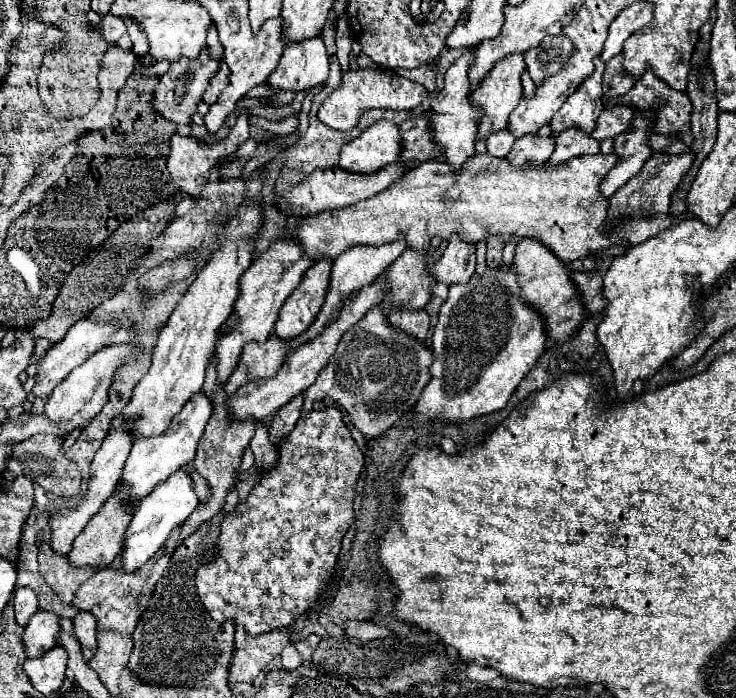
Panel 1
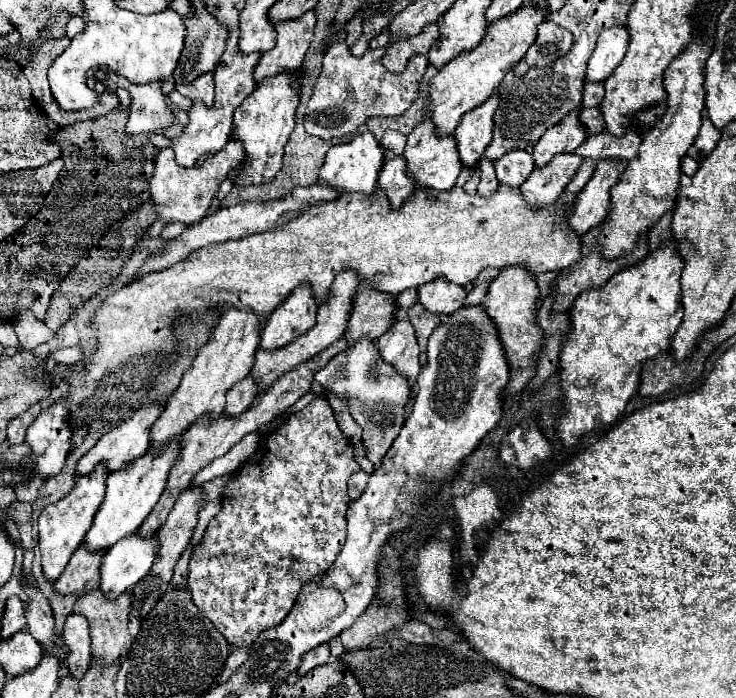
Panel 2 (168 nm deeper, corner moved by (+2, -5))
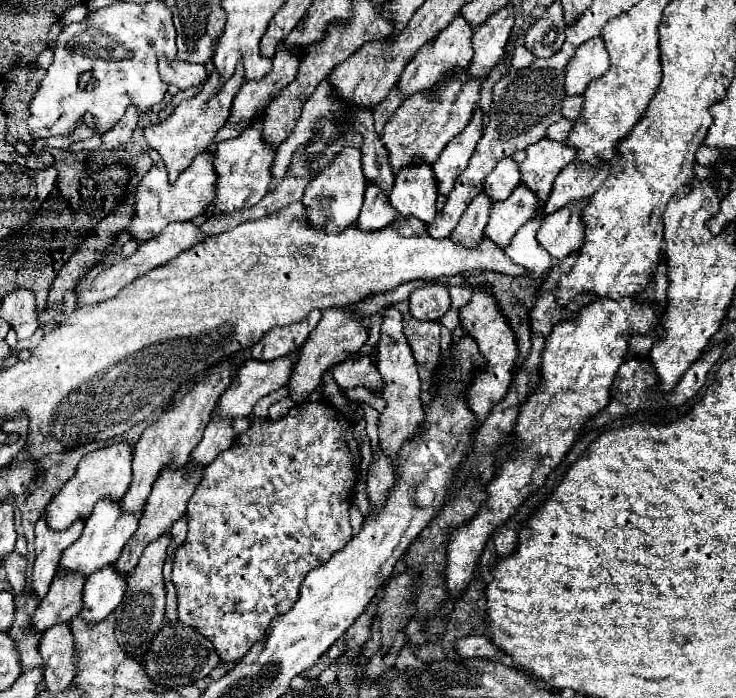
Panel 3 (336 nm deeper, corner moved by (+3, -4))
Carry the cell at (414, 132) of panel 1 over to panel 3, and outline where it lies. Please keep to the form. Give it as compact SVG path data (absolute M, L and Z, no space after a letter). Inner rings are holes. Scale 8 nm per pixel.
M367 182L365 202L357 218L361 230L379 230L397 218L397 210L389 204L389 194L377 186L377 182Z

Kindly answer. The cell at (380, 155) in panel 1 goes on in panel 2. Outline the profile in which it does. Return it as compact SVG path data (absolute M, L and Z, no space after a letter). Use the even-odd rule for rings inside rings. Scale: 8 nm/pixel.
M366 131L366 133L356 135L348 143L340 143L340 145L330 147L330 151L326 153L324 165L320 167L318 181L334 187L340 193L358 191L358 193L364 193L364 195L372 195L374 189L376 189L376 181L378 181L376 175L382 169L382 163L384 163L384 149L374 139L374 135Z

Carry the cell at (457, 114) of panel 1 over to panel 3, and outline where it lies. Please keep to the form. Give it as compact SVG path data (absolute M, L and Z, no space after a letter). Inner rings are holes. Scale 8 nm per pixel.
M431 164L403 166L391 190L391 204L401 216L417 216L429 224L437 216L437 180Z

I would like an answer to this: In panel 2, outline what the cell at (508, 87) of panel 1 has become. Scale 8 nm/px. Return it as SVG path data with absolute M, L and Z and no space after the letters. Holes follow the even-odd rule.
M494 93L490 99L486 99L482 105L472 109L464 115L462 123L454 131L458 155L462 159L462 169L476 165L482 151L490 143L492 137L492 115L498 107L498 93Z

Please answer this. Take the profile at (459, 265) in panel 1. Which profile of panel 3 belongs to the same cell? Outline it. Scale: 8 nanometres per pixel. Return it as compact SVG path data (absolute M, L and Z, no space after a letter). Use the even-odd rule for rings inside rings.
M421 286L409 296L409 310L419 320L439 320L451 308L447 286Z

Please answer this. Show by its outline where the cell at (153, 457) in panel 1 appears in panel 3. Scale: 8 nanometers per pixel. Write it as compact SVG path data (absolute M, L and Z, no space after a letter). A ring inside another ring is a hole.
M101 498L97 502L97 506L93 508L93 514L87 518L81 538L63 552L59 566L63 570L71 570L71 572L79 572L79 574L87 576L87 574L91 574L91 572L95 572L95 570L99 570L99 568L103 568L107 564L117 562L125 542L135 534L141 516L143 516L143 512L133 514L133 512L123 510L121 502L117 502L117 500Z

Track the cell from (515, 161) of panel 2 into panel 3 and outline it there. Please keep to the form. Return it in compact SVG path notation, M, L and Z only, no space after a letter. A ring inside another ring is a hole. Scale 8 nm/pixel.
M503 158L495 170L485 178L483 190L497 202L511 196L513 188L521 182L519 164L513 158Z

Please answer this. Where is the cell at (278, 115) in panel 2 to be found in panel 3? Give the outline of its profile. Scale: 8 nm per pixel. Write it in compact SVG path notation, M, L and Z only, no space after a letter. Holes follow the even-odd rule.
M263 116L255 118L255 122L243 130L239 136L229 138L225 142L217 144L217 196L207 206L207 214L219 214L219 212L233 212L241 208L255 206L269 190L269 184L273 180L271 166L275 160L277 150L271 148L263 138Z

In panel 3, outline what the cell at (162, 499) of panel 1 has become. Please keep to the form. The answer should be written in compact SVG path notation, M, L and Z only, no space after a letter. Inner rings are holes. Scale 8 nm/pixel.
M109 564L87 576L83 588L83 610L85 622L93 624L113 612L123 600L127 590L127 574L121 574L115 564Z

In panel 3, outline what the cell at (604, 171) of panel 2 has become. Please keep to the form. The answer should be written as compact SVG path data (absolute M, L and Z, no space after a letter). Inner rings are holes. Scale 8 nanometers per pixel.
M589 198L565 204L563 210L549 214L543 226L539 228L537 240L555 260L561 260L583 246L585 240L583 206L587 202Z

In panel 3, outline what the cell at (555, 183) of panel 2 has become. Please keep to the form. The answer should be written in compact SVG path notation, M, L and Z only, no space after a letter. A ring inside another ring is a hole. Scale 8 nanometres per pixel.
M519 184L507 200L493 204L485 236L497 242L499 246L507 246L515 232L541 208L541 200L527 186Z

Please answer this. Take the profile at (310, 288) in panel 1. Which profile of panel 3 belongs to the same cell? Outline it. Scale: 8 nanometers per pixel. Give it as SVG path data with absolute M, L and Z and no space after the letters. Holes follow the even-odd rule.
M313 310L293 326L269 330L269 334L265 334L265 338L261 338L261 342L257 342L257 346L251 348L251 356L257 360L275 360L285 354L291 354L293 350L301 348L301 344L307 340L307 336L319 324L319 320L321 312Z

